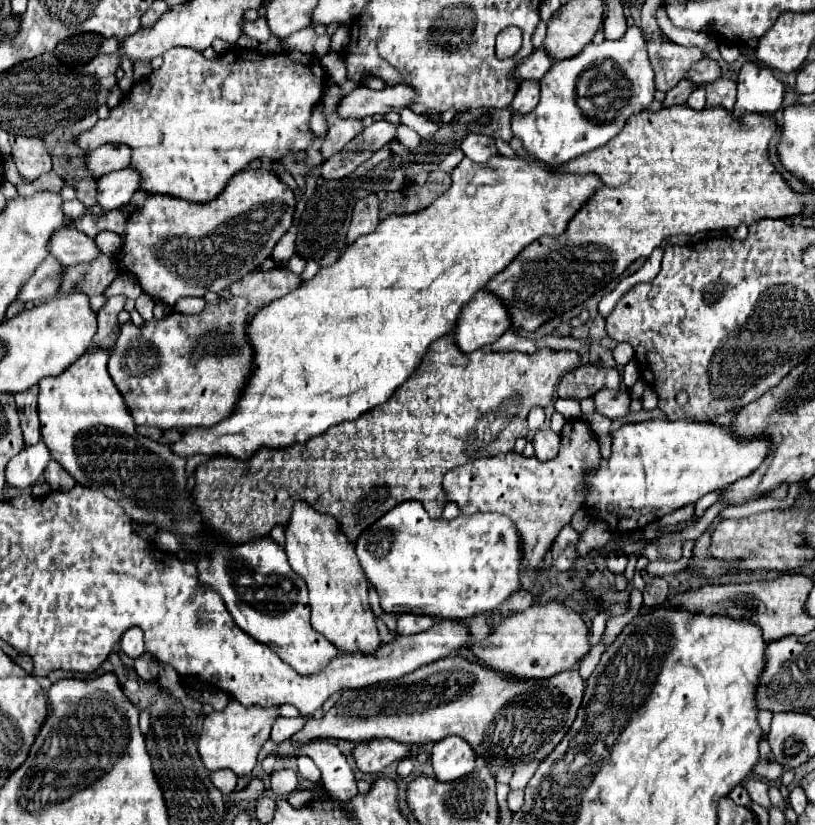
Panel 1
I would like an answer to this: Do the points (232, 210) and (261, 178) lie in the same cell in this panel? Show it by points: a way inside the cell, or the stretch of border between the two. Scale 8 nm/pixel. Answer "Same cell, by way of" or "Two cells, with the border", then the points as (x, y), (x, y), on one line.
Same cell, by way of (241, 208)

